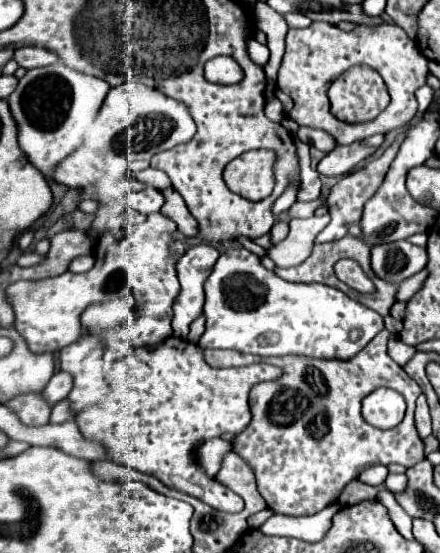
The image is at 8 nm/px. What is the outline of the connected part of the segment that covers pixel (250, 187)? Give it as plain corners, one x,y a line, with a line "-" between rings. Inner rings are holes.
274,150
244,152
224,168
226,186
242,198
262,200
262,196
270,194
276,160
278,156

